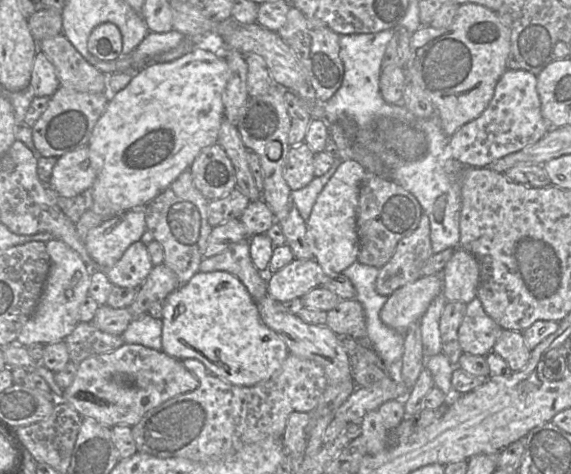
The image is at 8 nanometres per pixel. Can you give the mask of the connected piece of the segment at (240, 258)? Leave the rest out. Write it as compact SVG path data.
M248 239L229 246L215 256L203 258L200 272L213 271L226 271L235 275L255 301L268 294L267 275L253 264Z

